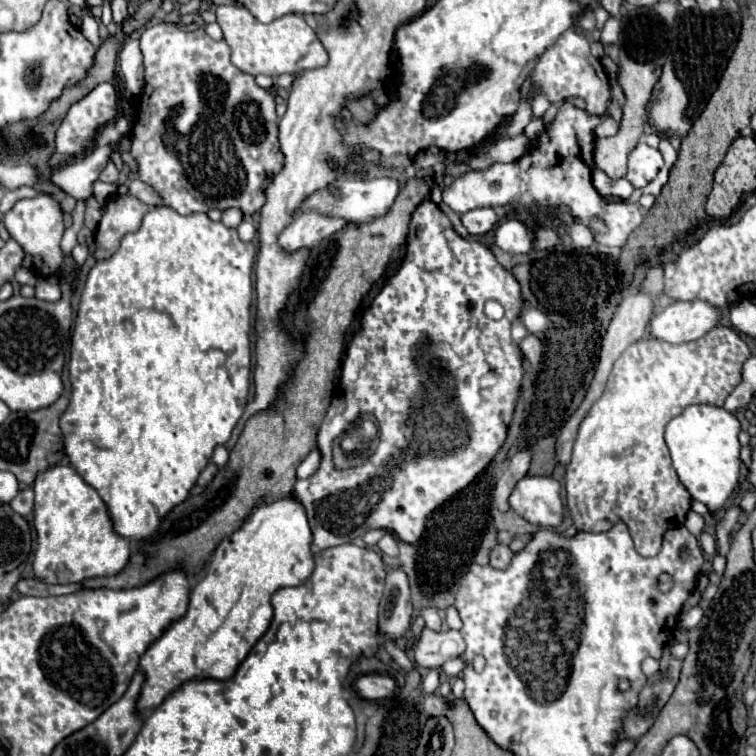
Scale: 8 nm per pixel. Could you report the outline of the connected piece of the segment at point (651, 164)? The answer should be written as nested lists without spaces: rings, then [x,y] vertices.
[[[638,142],[638,146],[628,156],[626,180],[634,188],[644,188],[648,182],[656,178],[662,166],[664,166],[664,160],[662,160],[660,150],[650,148],[646,142]]]

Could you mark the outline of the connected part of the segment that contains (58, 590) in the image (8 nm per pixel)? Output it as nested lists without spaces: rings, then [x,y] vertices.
[[[24,578],[16,584],[16,590],[24,596],[56,596],[56,594],[70,594],[70,592],[80,592],[86,590],[86,586],[80,583],[66,584],[66,586],[50,586],[44,584],[36,578]]]

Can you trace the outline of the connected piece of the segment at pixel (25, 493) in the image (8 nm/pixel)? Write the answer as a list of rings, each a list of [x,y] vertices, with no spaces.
[[[26,488],[26,490],[20,490],[18,496],[10,502],[12,510],[18,512],[20,516],[28,516],[32,512],[32,504],[34,504],[34,496],[32,496],[32,490]]]

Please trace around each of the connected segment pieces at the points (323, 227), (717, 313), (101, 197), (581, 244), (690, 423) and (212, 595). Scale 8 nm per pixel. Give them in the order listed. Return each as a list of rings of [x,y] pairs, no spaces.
[[[302,212],[280,232],[278,244],[284,252],[292,254],[300,248],[312,248],[320,244],[344,226],[344,220],[328,220],[326,216],[316,216],[316,212]]]
[[[706,300],[674,302],[650,322],[650,334],[672,344],[692,342],[720,324],[722,310]]]
[[[100,180],[94,182],[94,198],[96,198],[102,206],[104,206],[114,194],[116,194],[116,184],[106,184],[106,182],[100,182]]]
[[[574,218],[572,226],[570,226],[570,238],[576,248],[588,248],[594,242],[592,232],[580,222],[580,218]]]
[[[712,404],[686,406],[682,414],[666,424],[666,444],[672,454],[674,468],[680,482],[690,492],[692,500],[704,502],[710,510],[724,506],[732,490],[738,486],[740,476],[740,422],[726,408]]]
[[[282,498],[270,504],[260,500],[256,506],[252,506],[242,526],[224,538],[214,550],[210,564],[206,564],[204,578],[190,590],[188,612],[178,622],[174,622],[140,658],[138,670],[144,674],[144,684],[136,702],[136,710],[144,714],[160,706],[172,692],[190,680],[232,678],[248,652],[268,630],[272,620],[272,594],[284,586],[300,586],[310,578],[314,570],[314,554],[310,546],[312,530],[306,518],[306,510],[298,498]]]

